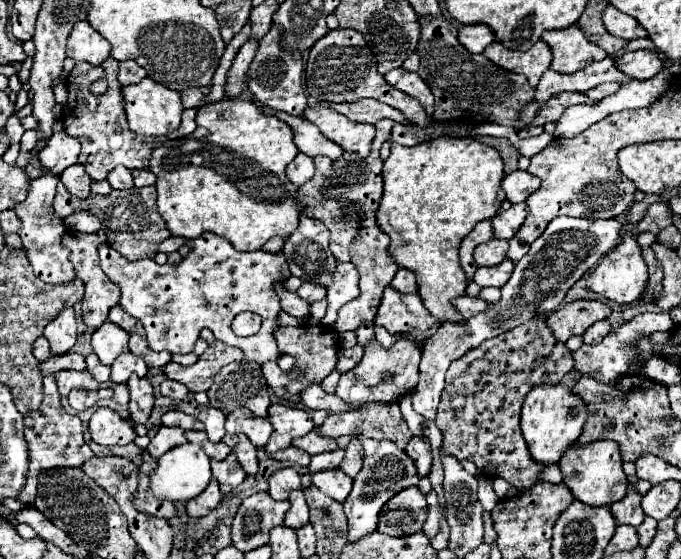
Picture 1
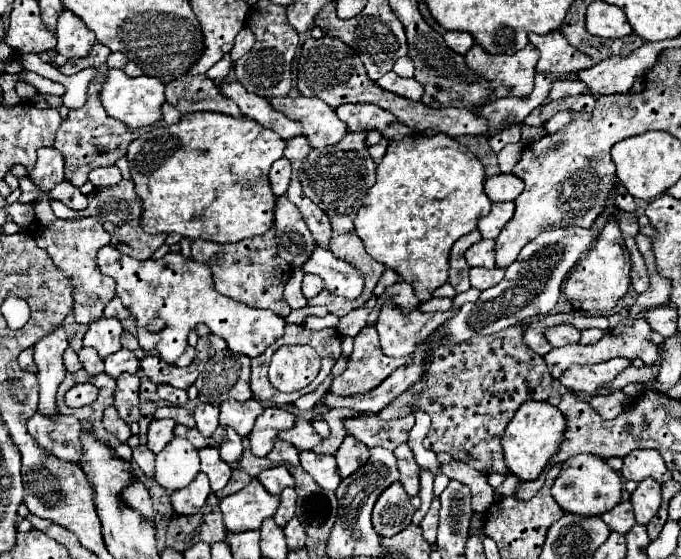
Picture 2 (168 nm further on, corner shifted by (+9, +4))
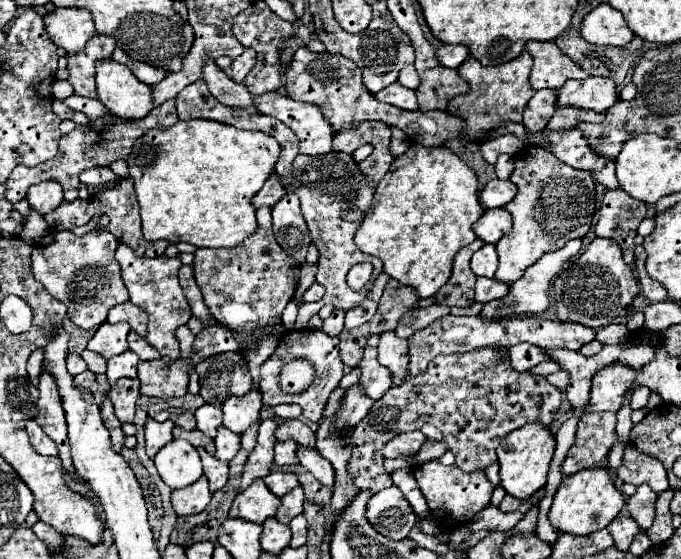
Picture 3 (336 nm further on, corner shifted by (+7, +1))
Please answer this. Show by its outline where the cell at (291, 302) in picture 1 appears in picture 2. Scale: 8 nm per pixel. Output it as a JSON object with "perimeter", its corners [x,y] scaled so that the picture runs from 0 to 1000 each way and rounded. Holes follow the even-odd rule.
{"perimeter":[[[401,408],[383,422],[360,426],[357,433],[333,436],[333,440],[322,440],[316,433],[283,429],[280,454],[283,454],[283,465],[301,469],[310,476],[316,519],[322,526],[327,526],[345,540],[357,540],[366,551],[395,551],[416,569],[424,565],[427,551],[416,533],[416,512],[424,501],[427,476],[421,469],[416,469],[416,462],[410,462],[410,454],[404,447],[404,411]]]}

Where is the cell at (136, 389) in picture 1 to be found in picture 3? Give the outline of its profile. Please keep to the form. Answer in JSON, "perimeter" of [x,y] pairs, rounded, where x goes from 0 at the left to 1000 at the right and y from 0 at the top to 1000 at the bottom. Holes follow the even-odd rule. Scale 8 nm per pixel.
{"perimeter":[[[175,678],[163,699],[160,714],[169,725],[169,742],[178,757],[192,757],[198,746],[198,717],[204,710],[201,678]]]}

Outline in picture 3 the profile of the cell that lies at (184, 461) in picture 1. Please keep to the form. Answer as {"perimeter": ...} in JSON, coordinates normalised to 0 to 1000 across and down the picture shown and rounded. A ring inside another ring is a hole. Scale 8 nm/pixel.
{"perimeter":[[[254,785],[251,792],[245,792],[225,818],[225,825],[236,857],[251,875],[269,875],[298,850],[289,803],[269,785]]]}

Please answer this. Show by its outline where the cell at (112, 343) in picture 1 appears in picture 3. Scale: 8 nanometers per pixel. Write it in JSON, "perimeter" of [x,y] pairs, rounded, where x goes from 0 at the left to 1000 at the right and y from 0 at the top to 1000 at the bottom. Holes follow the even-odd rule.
{"perimeter":[[[151,578],[128,614],[128,624],[145,631],[151,642],[163,642],[189,624],[186,596],[189,596],[186,578],[169,578],[169,581]]]}

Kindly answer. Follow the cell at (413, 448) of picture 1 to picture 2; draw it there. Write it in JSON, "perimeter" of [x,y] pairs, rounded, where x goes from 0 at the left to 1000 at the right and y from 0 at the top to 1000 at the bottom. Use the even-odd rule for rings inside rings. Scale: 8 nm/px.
{"perimeter":[[[598,794],[586,798],[580,809],[580,819],[583,819],[583,837],[586,837],[586,862],[592,866],[595,880],[606,891],[615,884],[615,834],[609,826],[609,816],[604,809],[604,801]]]}

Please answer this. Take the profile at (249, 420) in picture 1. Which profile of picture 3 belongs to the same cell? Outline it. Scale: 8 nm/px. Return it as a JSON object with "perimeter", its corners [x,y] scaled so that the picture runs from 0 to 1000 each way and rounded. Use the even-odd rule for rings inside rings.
{"perimeter":[[[369,696],[363,707],[357,710],[336,710],[327,721],[327,760],[333,767],[339,767],[342,775],[357,775],[363,771],[372,757],[380,753],[380,739],[383,739],[383,703],[380,696]]]}

